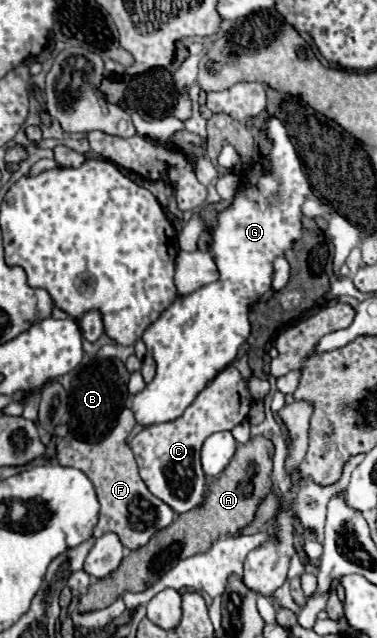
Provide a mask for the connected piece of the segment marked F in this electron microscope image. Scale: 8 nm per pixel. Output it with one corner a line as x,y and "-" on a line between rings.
124,408
118,416
116,426
112,428
112,432
106,438
102,438
100,442
90,444
90,442
78,440
74,434
68,434
66,438
60,438
56,442
58,464
72,466
72,468
86,472
86,476
90,478
90,482
96,488
96,496
100,502
100,516
98,516
98,524
96,524
94,532
102,532
102,534
106,534
110,530
116,532
120,542
128,550
138,550
152,538
154,532
164,530
176,518
172,508
166,506
156,496
152,496
150,490
146,488
146,484
142,482
142,478
138,476
134,454
126,444
126,438
130,434
130,430
134,428
134,424
136,424
136,420
134,420
132,410

